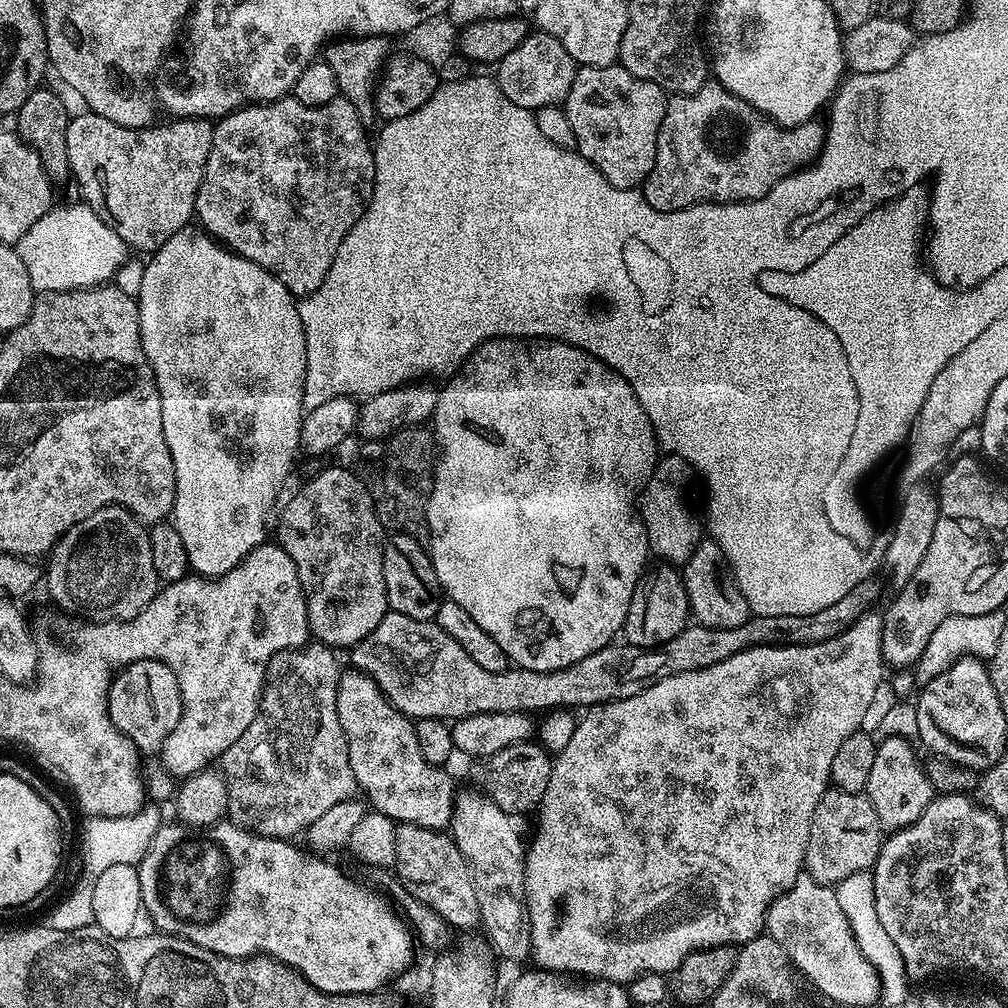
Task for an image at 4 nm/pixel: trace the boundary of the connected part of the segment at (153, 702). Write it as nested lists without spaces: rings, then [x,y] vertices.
[[[151,658],[146,660],[134,660],[123,665],[120,673],[111,677],[108,685],[108,717],[127,740],[132,741],[133,747],[141,753],[159,753],[164,747],[164,740],[176,729],[180,721],[180,715],[184,712],[184,703],[180,697],[178,678],[172,672],[170,666],[166,666],[160,660]]]

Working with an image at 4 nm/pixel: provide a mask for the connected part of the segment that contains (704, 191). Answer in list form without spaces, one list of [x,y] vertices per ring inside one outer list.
[[[715,82],[704,84],[689,96],[673,95],[664,106],[664,117],[656,143],[656,161],[642,185],[646,202],[654,206],[654,210],[673,212],[697,202],[731,204],[760,200],[779,180],[791,172],[807,168],[819,156],[826,128],[818,121],[813,118],[796,128],[781,128],[757,108],[751,108],[742,102],[742,98],[730,94],[730,90]]]

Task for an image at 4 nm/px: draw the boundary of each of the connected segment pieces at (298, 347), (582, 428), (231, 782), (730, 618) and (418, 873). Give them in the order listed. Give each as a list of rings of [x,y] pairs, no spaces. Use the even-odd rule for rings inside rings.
[[[189,226],[178,230],[178,234],[174,234],[174,238],[170,238],[155,252],[151,253],[150,259],[144,265],[144,273],[142,274],[141,292],[137,299],[136,305],[140,311],[140,341],[142,342],[142,350],[146,354],[146,358],[150,362],[150,366],[156,375],[158,382],[158,394],[162,402],[162,430],[166,438],[166,446],[170,446],[170,454],[174,462],[174,470],[176,471],[176,493],[174,494],[174,506],[170,523],[178,530],[178,538],[182,538],[182,546],[186,546],[186,558],[188,559],[188,567],[195,575],[205,578],[215,578],[224,576],[230,570],[234,570],[234,566],[238,566],[259,544],[265,543],[264,523],[268,520],[268,515],[272,512],[272,507],[276,504],[276,499],[280,496],[280,487],[288,480],[288,471],[292,468],[292,459],[295,458],[296,452],[301,451],[300,447],[300,421],[306,415],[304,407],[304,379],[306,378],[306,334],[302,330],[302,318],[300,317],[300,305],[297,297],[293,296],[290,290],[286,290],[286,286],[282,286],[282,282],[278,282],[278,278],[274,278],[272,272],[268,272],[262,266],[258,266],[254,262],[250,262],[246,258],[242,258],[237,252],[229,250],[227,247],[221,246],[213,237],[209,236],[203,228],[199,226]]]
[[[497,338],[479,344],[471,356],[464,361],[462,370],[457,371],[451,377],[453,380],[445,388],[441,387],[439,389],[440,397],[436,403],[436,409],[432,411],[430,421],[430,428],[434,433],[434,444],[438,449],[438,455],[434,460],[432,493],[428,499],[428,535],[430,537],[432,565],[436,571],[436,577],[443,595],[447,599],[453,600],[458,606],[462,606],[462,610],[466,610],[466,614],[470,614],[470,618],[474,618],[474,622],[478,622],[478,626],[482,626],[482,630],[486,630],[486,634],[490,634],[490,638],[494,638],[494,642],[498,642],[498,646],[502,646],[502,650],[508,655],[509,661],[515,667],[549,672],[550,670],[562,670],[566,666],[574,666],[574,662],[582,662],[582,658],[586,658],[586,654],[594,654],[594,650],[602,650],[608,644],[613,643],[624,627],[624,619],[630,610],[630,598],[634,598],[634,590],[638,586],[640,576],[650,564],[648,535],[644,529],[644,520],[640,516],[638,497],[641,495],[648,476],[656,468],[658,445],[650,418],[646,418],[646,410],[642,410],[642,402],[638,402],[638,398],[634,394],[634,390],[626,382],[626,378],[619,376],[613,368],[608,368],[601,360],[595,360],[589,352],[583,352],[582,349],[575,348],[573,344],[566,344],[563,340],[548,340],[547,342],[537,343],[540,345],[533,352],[524,344],[527,343],[520,338]]]
[[[309,642],[303,648],[287,648],[274,654],[267,664],[260,711],[242,738],[222,757],[222,772],[228,781],[227,815],[241,828],[249,828],[260,836],[292,838],[295,832],[303,833],[309,828],[314,818],[322,818],[330,806],[338,806],[338,802],[357,791],[346,738],[336,713],[336,687],[342,671],[341,665],[336,665],[336,656],[328,645]]]
[[[710,538],[701,539],[700,545],[682,565],[684,589],[688,592],[688,607],[695,623],[707,628],[733,628],[750,619],[748,603],[740,592],[725,561],[724,552]]]
[[[397,823],[394,854],[394,871],[400,875],[400,880],[404,883],[403,891],[407,895],[430,906],[430,910],[434,910],[442,919],[448,921],[453,929],[480,928],[480,911],[474,882],[468,872],[464,855],[458,850],[451,835],[435,828]]]

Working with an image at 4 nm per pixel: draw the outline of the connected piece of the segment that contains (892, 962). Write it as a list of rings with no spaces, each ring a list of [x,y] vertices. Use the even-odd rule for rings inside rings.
[[[871,871],[850,874],[850,878],[842,878],[842,882],[835,885],[835,890],[838,906],[842,906],[842,914],[846,914],[846,922],[860,947],[860,953],[867,958],[880,979],[880,994],[883,1003],[902,1003],[908,996],[910,981],[904,972],[904,959],[898,946],[894,946],[894,942],[890,938],[890,934],[886,934],[882,922],[878,922],[878,910],[874,906],[874,882]]]

